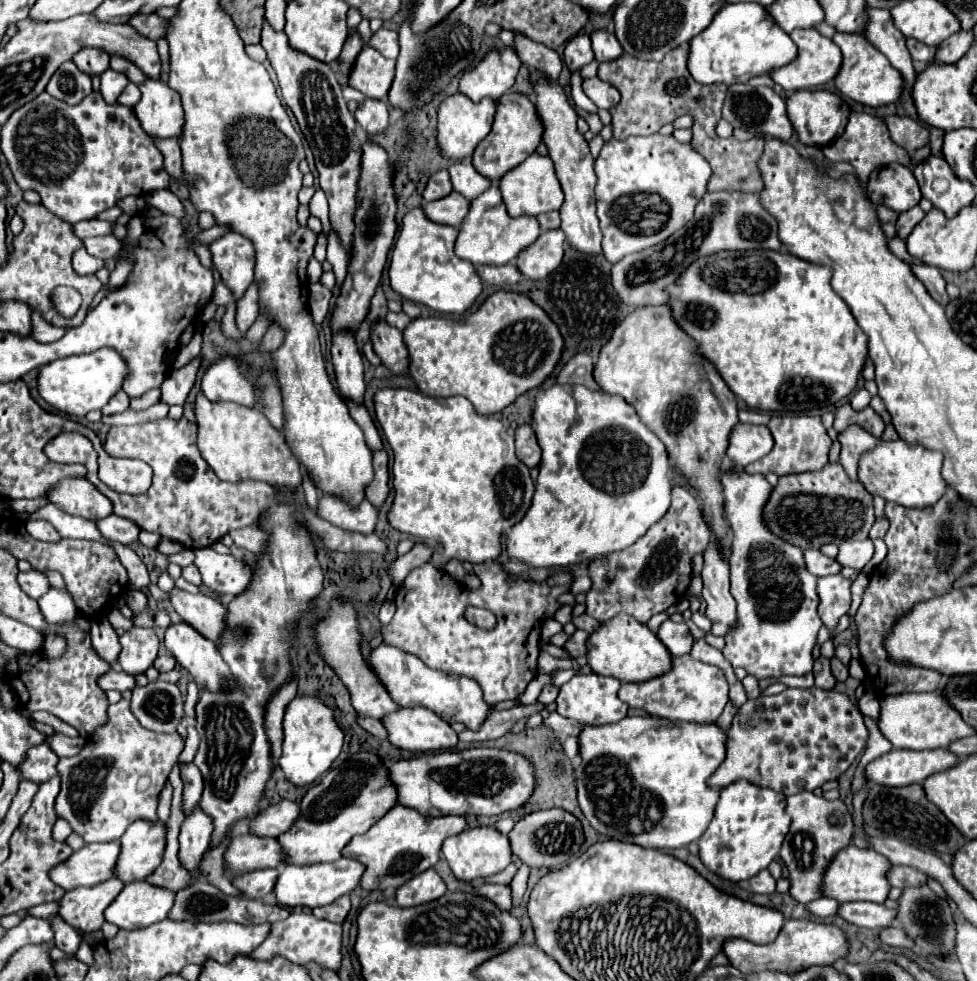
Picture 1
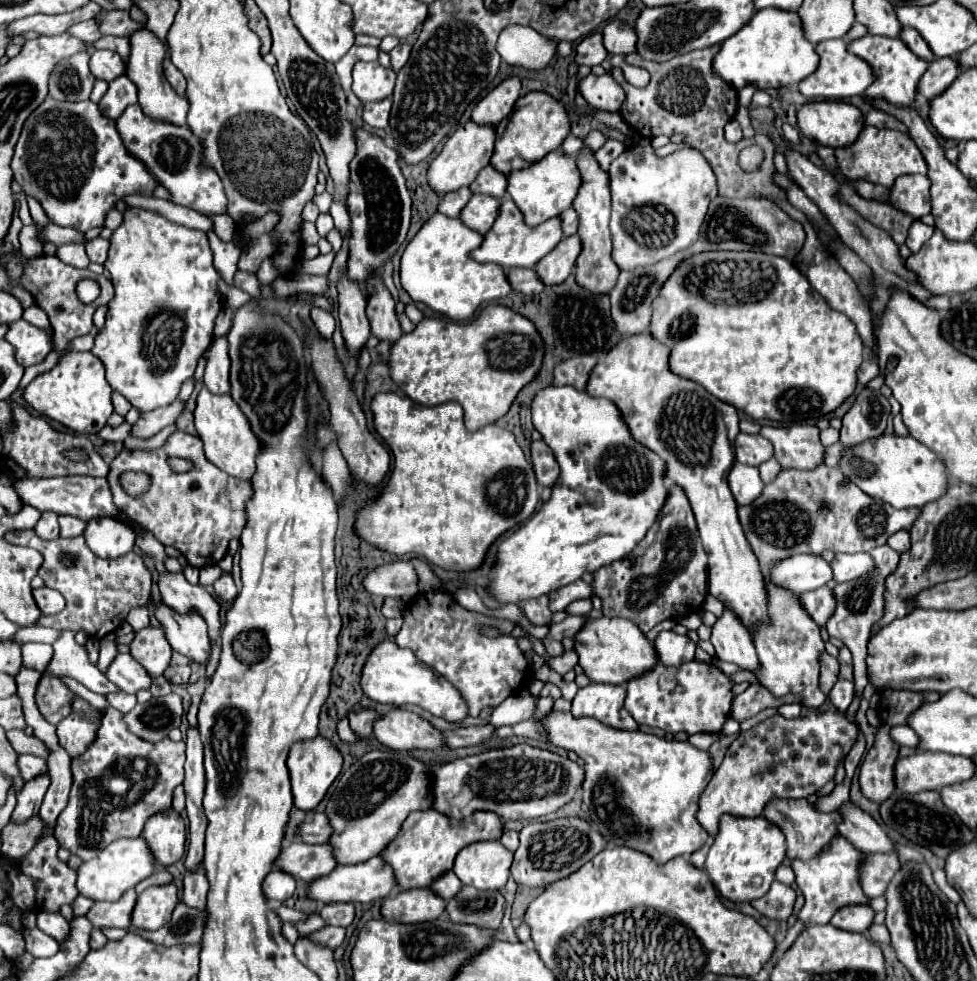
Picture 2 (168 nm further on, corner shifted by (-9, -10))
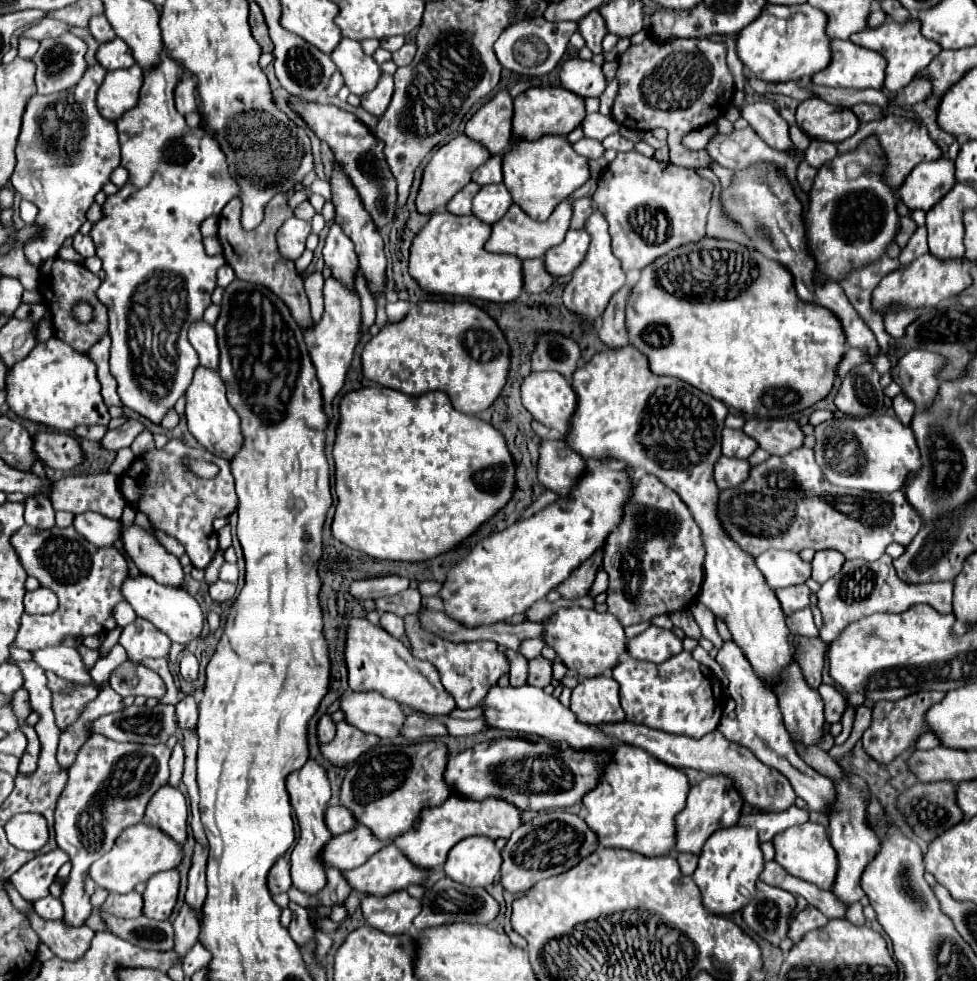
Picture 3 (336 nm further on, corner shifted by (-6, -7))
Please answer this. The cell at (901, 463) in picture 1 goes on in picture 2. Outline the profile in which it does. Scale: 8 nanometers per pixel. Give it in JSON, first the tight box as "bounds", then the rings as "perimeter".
{"bounds":[837,434,947,508],"perimeter":[[[881,434],[879,438],[869,438],[857,446],[843,446],[837,468],[865,494],[881,498],[895,508],[923,508],[927,502],[941,498],[947,490],[945,464],[937,454],[933,454],[933,450],[911,436]]]}

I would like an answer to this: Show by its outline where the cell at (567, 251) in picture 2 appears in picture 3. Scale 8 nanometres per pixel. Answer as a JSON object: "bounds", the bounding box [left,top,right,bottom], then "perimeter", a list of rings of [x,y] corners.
{"bounds":[544,229,590,277],"perimeter":[[[570,229],[566,233],[566,239],[544,255],[546,271],[552,277],[562,277],[562,275],[572,273],[582,263],[584,255],[588,251],[588,245],[590,245],[590,237],[584,229],[580,229],[580,231]]]}

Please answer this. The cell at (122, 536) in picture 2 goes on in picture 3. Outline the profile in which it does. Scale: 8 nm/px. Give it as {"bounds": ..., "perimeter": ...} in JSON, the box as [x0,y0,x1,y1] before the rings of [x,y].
{"bounds":[74,513,122,547],"perimeter":[[[80,513],[74,517],[74,529],[96,547],[112,547],[120,541],[122,523],[98,513]]]}

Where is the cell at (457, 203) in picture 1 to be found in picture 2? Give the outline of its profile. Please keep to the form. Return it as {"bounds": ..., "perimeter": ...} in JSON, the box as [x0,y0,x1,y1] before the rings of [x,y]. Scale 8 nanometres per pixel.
{"bounds":[461,194,501,234],"perimeter":[[[475,194],[465,206],[465,210],[461,212],[461,220],[465,220],[465,224],[471,230],[477,230],[479,234],[487,234],[497,218],[499,206],[501,206],[501,198],[493,198],[487,194]]]}

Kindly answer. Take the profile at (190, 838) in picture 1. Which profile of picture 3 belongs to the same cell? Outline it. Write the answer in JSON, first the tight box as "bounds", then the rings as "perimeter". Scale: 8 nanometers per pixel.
{"bounds":[174,903,198,957],"perimeter":[[[186,903],[182,905],[178,917],[174,919],[174,933],[176,933],[176,947],[174,951],[184,957],[190,947],[196,943],[198,937],[198,919],[194,915],[194,907],[186,907]]]}

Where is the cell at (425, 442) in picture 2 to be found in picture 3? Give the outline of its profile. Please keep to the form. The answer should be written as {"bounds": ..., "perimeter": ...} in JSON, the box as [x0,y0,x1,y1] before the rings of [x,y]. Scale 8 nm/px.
{"bounds":[332,385,516,561],"perimeter":[[[370,385],[358,391],[346,393],[340,401],[340,425],[338,425],[336,445],[334,445],[334,461],[336,461],[336,493],[338,493],[338,507],[332,521],[334,537],[346,543],[348,547],[358,549],[370,557],[388,559],[388,561],[426,561],[442,553],[448,553],[460,541],[470,537],[482,523],[486,523],[486,519],[492,519],[502,507],[506,507],[506,503],[510,503],[514,495],[514,483],[516,483],[514,457],[506,447],[506,439],[502,439],[502,435],[498,435],[498,431],[494,431],[490,423],[456,411],[450,403],[450,397],[442,391],[432,391],[422,397],[410,397],[400,391],[386,389],[382,385]]]}

